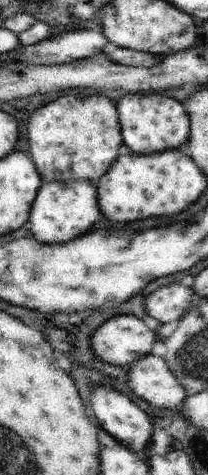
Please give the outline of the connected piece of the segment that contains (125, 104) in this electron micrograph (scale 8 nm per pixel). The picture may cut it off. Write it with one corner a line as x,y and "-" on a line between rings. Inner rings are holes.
161,92
147,94
127,94
115,102
119,112
123,144
137,155
151,155
167,150
179,150
185,145
190,134
190,117
186,106
171,97
161,95

